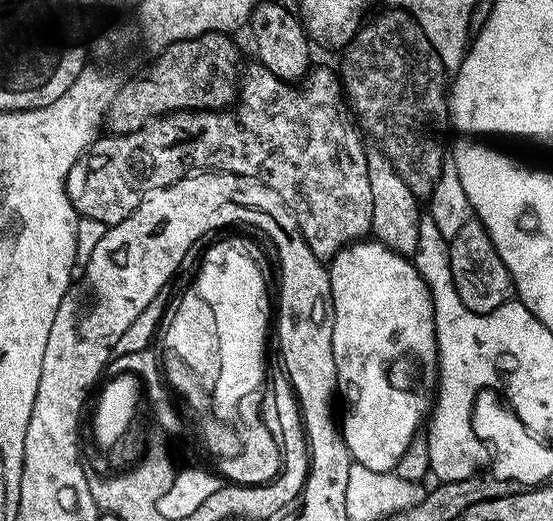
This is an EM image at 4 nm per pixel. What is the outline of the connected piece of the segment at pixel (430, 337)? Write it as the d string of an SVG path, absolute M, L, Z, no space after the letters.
M375 238L349 244L327 265L332 291L332 349L336 387L342 401L342 431L353 461L369 470L390 472L410 446L420 424L420 408L431 413L436 390L436 327L426 282L407 256L391 252Z

